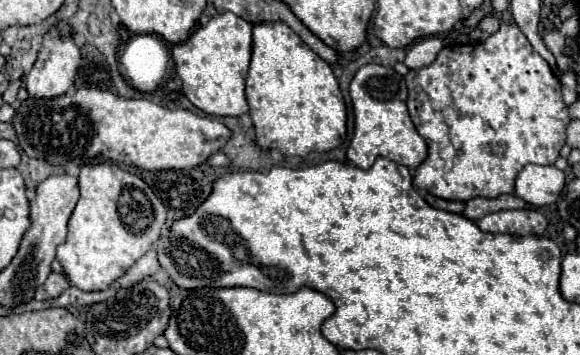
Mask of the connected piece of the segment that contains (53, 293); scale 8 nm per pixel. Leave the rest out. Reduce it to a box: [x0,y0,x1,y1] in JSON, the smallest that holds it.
[36,274,68,300]

